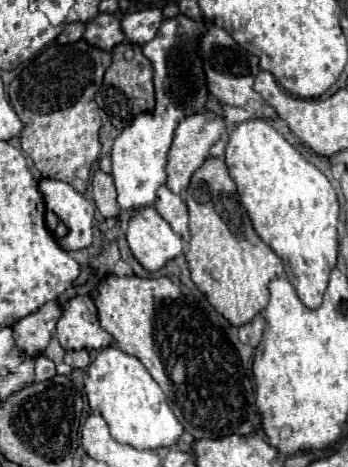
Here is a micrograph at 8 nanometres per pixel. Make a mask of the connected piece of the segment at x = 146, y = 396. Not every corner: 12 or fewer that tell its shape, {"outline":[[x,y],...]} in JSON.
{"outline":[[101,349],[83,385],[115,441],[173,447],[183,427],[137,357]]}

